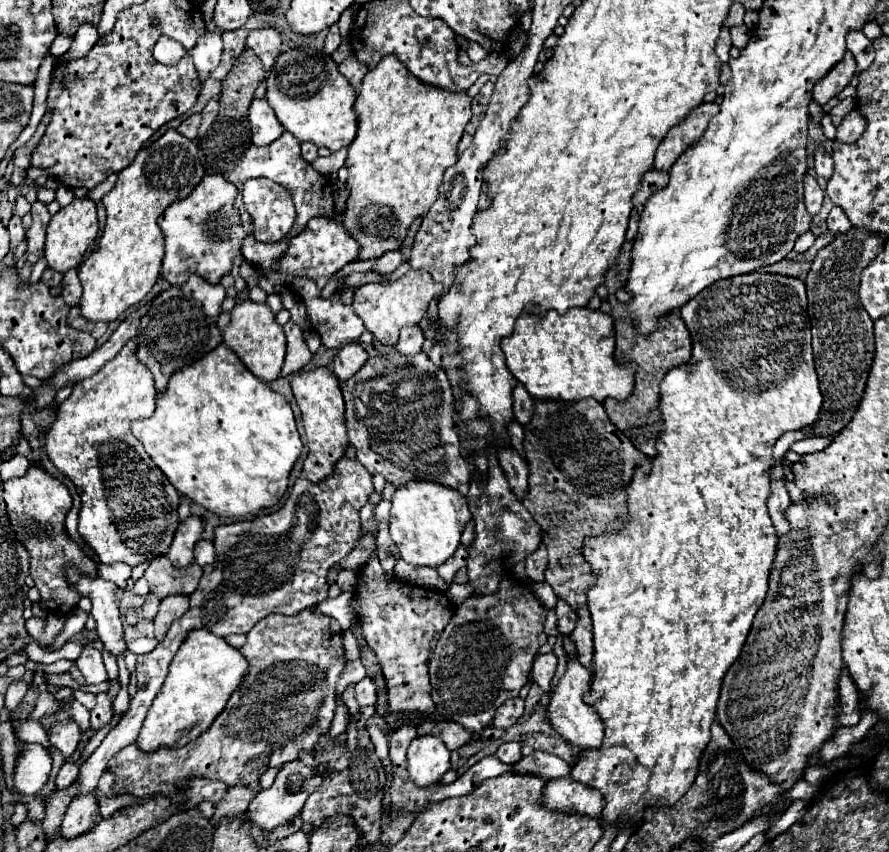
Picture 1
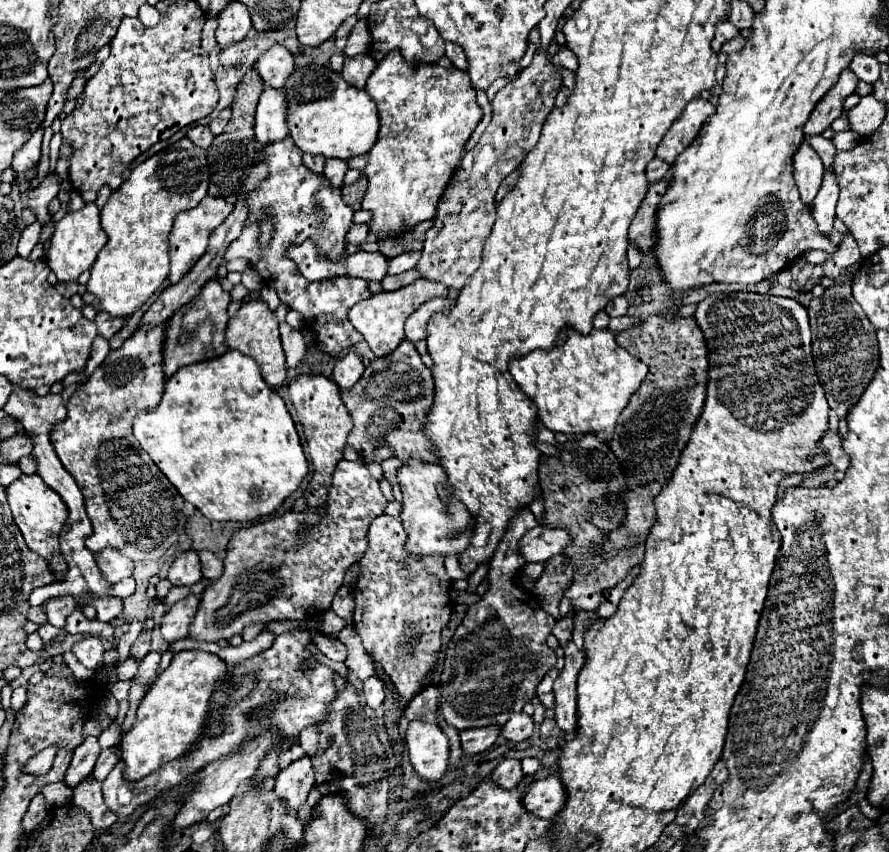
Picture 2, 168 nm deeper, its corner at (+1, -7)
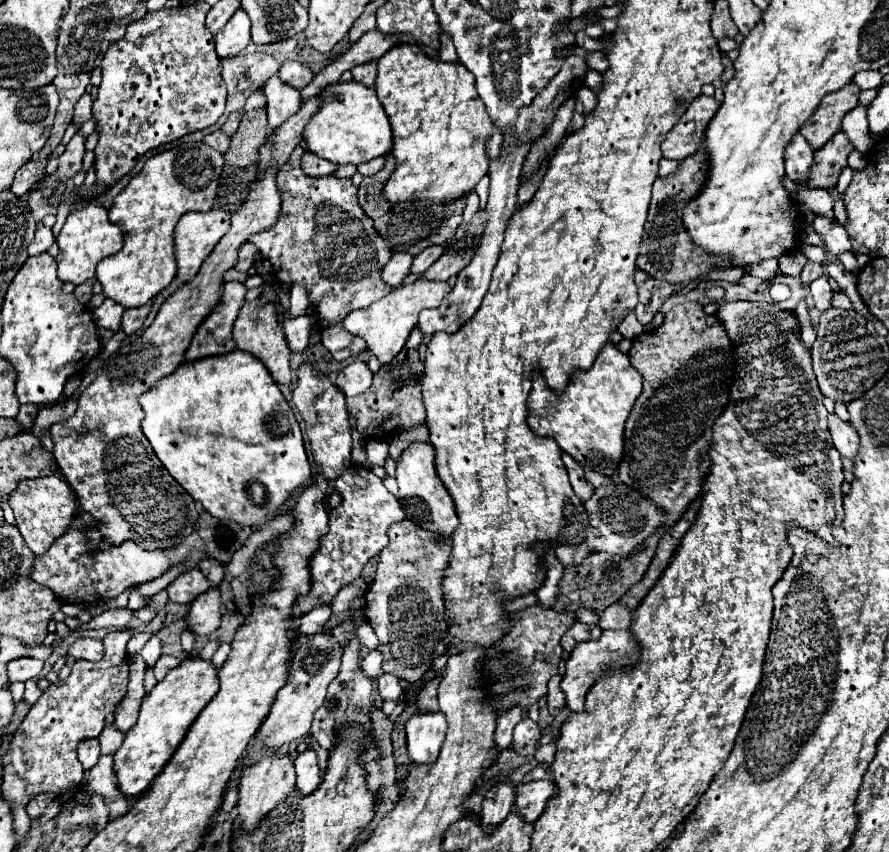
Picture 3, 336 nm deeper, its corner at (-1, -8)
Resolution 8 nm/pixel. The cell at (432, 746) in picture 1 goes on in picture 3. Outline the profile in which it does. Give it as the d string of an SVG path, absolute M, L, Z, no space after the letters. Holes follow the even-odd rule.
M415 712L407 720L407 750L413 762L431 764L437 760L445 740L447 720L443 712Z

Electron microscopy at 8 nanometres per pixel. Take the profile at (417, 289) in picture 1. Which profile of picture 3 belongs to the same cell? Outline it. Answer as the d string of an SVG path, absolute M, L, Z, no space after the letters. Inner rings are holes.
M417 280L413 284L403 284L395 288L391 294L387 294L383 300L371 304L367 310L355 310L345 318L347 332L363 338L367 342L367 348L379 358L381 364L389 364L405 346L411 330L417 326L417 316L425 308L437 308L443 298L451 292L451 286L447 282L437 280Z

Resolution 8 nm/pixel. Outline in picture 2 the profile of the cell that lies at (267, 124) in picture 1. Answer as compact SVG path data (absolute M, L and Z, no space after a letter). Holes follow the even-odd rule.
M265 87L255 113L255 137L261 145L271 145L287 137L287 99L283 89Z

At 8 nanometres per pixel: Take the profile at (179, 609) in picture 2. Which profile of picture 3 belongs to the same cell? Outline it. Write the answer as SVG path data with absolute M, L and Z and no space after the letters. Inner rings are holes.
M209 588L205 594L197 596L189 606L187 624L195 634L211 634L221 626L223 602L217 588Z

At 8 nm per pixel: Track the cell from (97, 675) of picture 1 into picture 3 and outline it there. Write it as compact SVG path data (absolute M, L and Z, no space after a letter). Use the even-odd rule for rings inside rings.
M77 638L67 652L75 660L89 660L99 662L103 658L103 642L95 638Z

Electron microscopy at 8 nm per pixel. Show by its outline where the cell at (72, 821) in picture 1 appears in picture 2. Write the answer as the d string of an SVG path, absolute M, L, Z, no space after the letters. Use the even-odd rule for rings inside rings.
M81 781L73 789L73 805L79 811L85 811L89 815L89 821L93 827L111 827L117 821L117 815L113 815L101 795L101 783L93 781Z

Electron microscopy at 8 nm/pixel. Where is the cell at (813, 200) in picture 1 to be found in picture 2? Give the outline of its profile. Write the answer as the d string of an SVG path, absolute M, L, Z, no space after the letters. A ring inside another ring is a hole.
M803 141L797 153L793 155L793 165L795 165L795 183L801 193L801 201L805 205L811 205L821 187L823 163L815 153L815 149Z

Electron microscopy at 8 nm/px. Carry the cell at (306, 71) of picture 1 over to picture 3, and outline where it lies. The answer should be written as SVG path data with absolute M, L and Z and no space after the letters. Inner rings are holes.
M337 82L323 88L319 96L325 102L305 128L305 144L311 152L335 164L357 166L373 158L385 156L391 150L393 130L375 94L375 88L367 88L359 82Z

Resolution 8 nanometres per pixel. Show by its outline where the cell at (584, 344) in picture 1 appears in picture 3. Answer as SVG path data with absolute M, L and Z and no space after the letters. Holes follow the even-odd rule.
M607 344L589 370L571 376L563 394L551 392L541 374L535 374L533 390L529 394L531 414L527 424L535 434L553 438L559 448L573 456L581 466L603 472L603 476L615 476L619 472L619 460L623 460L625 420L641 394L641 382L643 376L631 366L629 356L619 352L613 344Z

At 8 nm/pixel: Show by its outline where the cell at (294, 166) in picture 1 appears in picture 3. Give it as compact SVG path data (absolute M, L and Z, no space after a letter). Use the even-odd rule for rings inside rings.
M297 146L295 152L289 156L287 164L281 166L277 182L279 182L283 206L277 224L267 232L251 236L249 242L253 242L261 250L261 254L271 260L273 270L281 280L281 284L285 286L305 284L309 288L313 310L317 312L319 318L323 346L333 354L337 362L343 362L349 356L357 356L367 348L359 336L353 336L343 328L343 320L351 310L369 308L375 300L381 300L393 290L389 284L381 280L381 268L391 258L393 250L385 244L385 240L375 230L373 220L359 206L357 186L353 186L351 182L343 182L335 176L327 176L327 178L305 176L301 170L301 156L303 156L303 146Z

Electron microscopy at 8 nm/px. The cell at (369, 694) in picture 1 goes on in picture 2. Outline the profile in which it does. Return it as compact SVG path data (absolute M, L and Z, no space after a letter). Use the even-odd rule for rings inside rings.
M369 677L369 679L363 683L363 697L365 697L365 703L367 703L371 709L381 707L381 703L383 703L383 699L385 699L383 683L381 683L377 677Z

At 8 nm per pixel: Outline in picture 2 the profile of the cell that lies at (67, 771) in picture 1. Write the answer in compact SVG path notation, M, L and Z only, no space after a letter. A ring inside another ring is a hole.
M87 737L81 743L81 747L77 747L77 751L73 753L71 765L65 773L65 783L69 787L77 787L77 783L81 783L93 771L99 759L99 753L101 753L101 747L99 747L97 737Z

